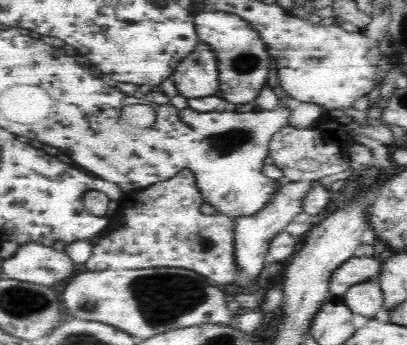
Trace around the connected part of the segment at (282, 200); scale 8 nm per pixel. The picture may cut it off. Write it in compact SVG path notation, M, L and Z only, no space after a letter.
M298 180L298 182L283 182L271 199L256 214L237 216L235 219L235 261L241 272L241 285L255 284L264 270L265 256L270 243L276 234L290 224L297 214L303 211L301 202L312 185L318 185L318 180Z

